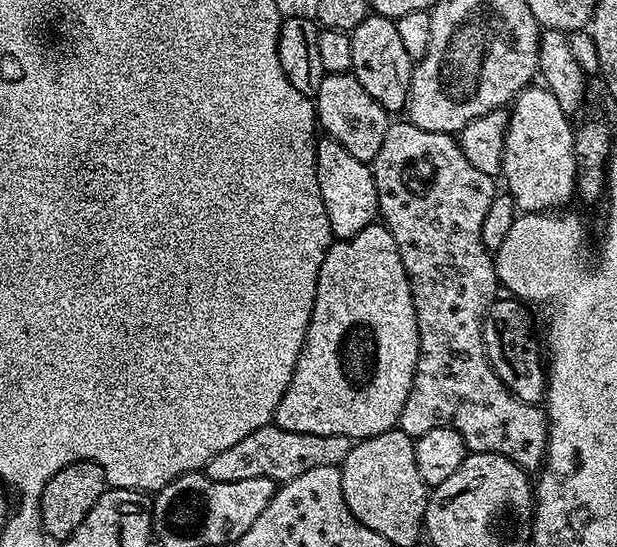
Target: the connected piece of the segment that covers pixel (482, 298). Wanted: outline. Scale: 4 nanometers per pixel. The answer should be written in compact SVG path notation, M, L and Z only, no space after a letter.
M410 122L402 123L388 123L385 142L381 142L381 150L377 150L373 161L377 198L379 199L379 216L382 224L389 230L389 234L393 234L393 242L397 242L399 247L401 262L405 266L407 277L411 283L413 306L417 314L417 330L419 331L419 357L415 367L415 377L413 378L413 386L411 387L409 398L401 410L401 418L397 425L398 431L412 438L417 438L421 434L429 434L429 430L434 428L452 428L457 430L457 434L461 434L461 438L465 438L468 453L492 452L509 458L524 470L532 470L531 468L535 468L534 470L542 469L547 459L548 423L546 411L538 404L523 404L521 398L517 398L503 385L501 378L497 378L483 345L483 320L487 317L487 311L491 309L492 304L495 303L501 292L495 261L482 238L485 214L489 214L489 206L497 195L496 181L489 174L481 174L481 170L477 170L477 166L473 166L473 162L469 162L469 158L465 158L458 139L452 133L421 130L421 126L416 124Z

